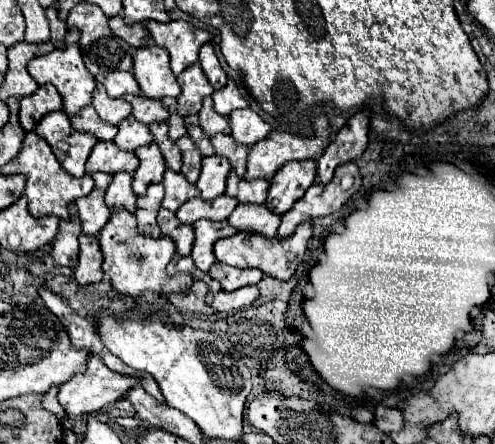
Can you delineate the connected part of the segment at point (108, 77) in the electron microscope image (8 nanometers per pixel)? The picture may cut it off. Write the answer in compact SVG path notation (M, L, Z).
M108 72L104 76L98 76L98 80L112 98L120 98L126 94L140 94L140 86L132 72Z

